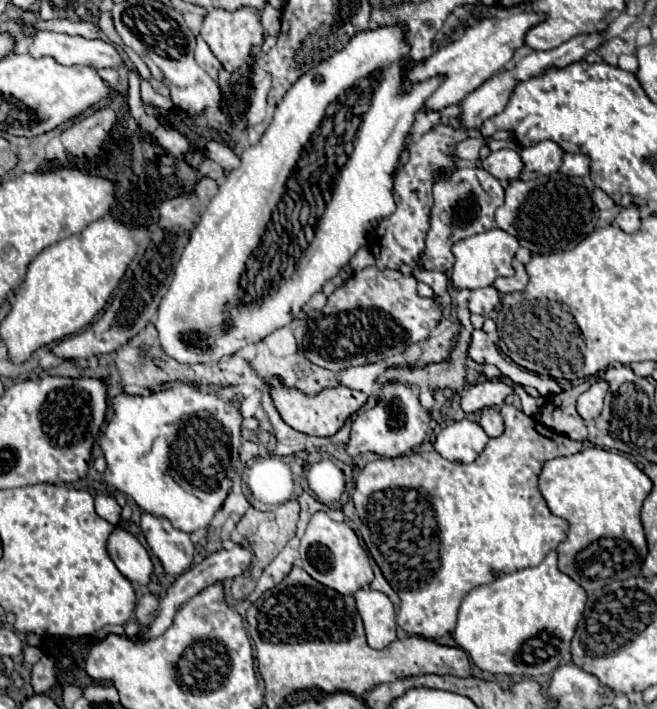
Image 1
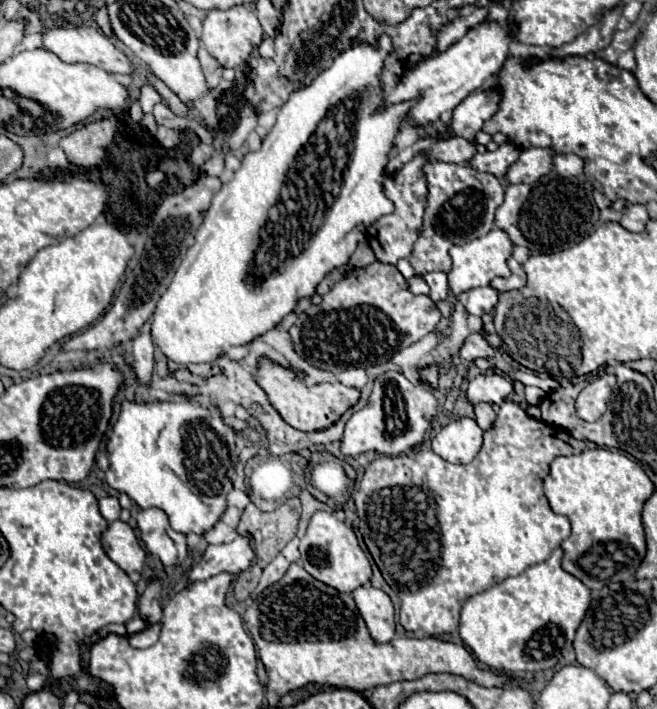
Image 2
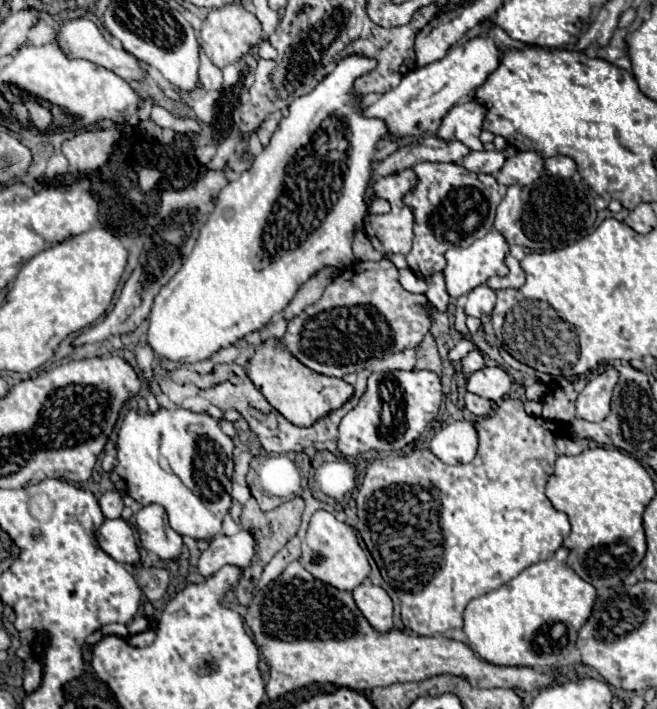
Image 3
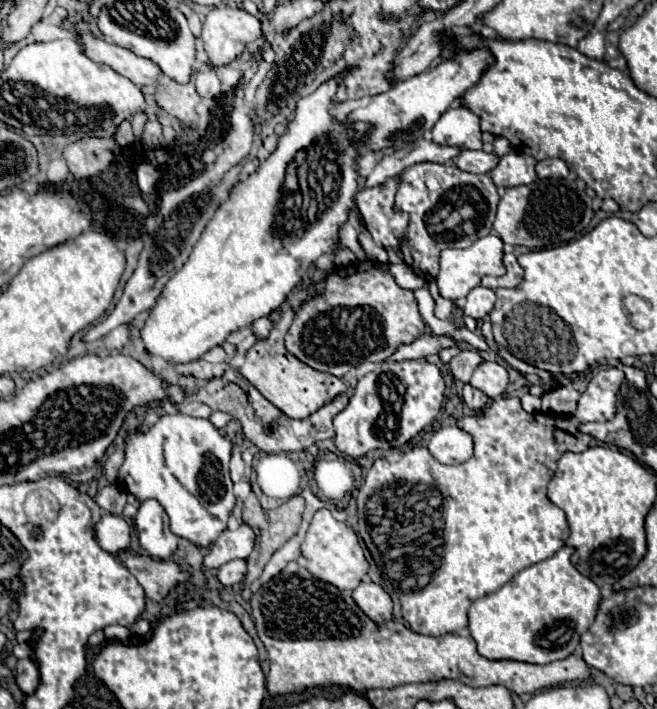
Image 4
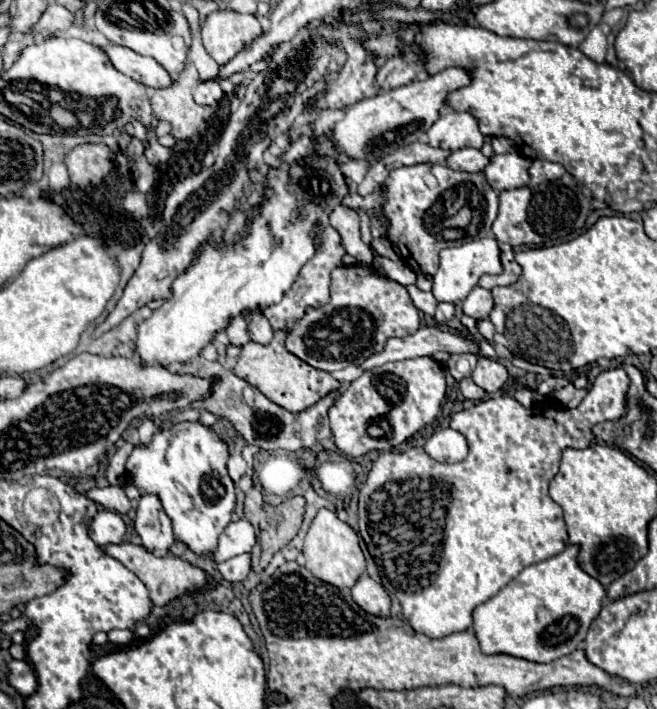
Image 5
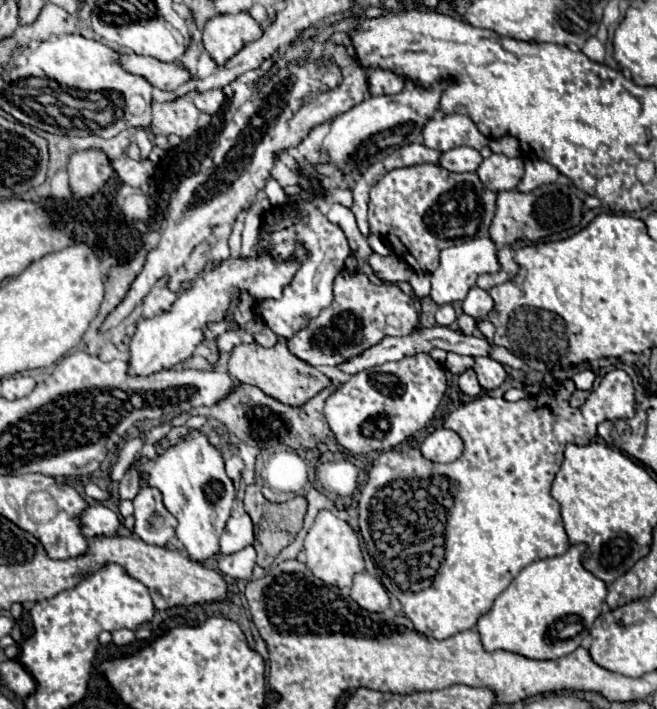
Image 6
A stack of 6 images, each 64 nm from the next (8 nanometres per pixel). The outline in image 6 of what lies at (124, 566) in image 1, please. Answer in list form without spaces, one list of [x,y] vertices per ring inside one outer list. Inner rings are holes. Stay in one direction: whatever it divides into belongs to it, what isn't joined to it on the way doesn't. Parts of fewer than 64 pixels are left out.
[[[102,504],[86,508],[86,512],[80,516],[80,522],[82,522],[82,532],[86,538],[118,536],[118,530],[122,528],[118,514]]]

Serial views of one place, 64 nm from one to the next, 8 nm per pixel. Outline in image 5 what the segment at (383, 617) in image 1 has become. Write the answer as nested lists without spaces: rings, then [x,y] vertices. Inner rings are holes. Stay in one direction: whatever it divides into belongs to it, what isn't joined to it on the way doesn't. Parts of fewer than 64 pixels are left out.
[[[368,574],[360,576],[360,580],[352,588],[352,600],[368,614],[390,616],[390,596]]]

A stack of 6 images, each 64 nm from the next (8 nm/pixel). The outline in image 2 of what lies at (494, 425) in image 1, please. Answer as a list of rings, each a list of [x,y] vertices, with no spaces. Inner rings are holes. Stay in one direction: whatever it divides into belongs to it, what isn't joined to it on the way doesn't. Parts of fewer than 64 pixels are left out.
[[[476,404],[474,406],[474,412],[476,412],[476,422],[482,430],[488,430],[492,428],[494,420],[496,420],[496,412],[492,410],[490,404]]]

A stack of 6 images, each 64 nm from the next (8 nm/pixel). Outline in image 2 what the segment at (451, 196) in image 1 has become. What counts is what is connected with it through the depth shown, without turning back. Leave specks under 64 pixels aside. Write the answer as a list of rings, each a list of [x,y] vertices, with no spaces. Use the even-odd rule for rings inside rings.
[[[430,162],[424,166],[424,174],[428,180],[428,208],[424,212],[424,230],[414,246],[414,252],[410,256],[410,264],[418,274],[426,272],[450,272],[452,270],[452,258],[448,254],[450,246],[454,244],[464,244],[470,242],[478,236],[488,234],[494,228],[494,212],[496,208],[504,202],[504,188],[500,182],[486,172],[478,172],[472,166],[458,166],[458,164],[448,164],[448,162]]]

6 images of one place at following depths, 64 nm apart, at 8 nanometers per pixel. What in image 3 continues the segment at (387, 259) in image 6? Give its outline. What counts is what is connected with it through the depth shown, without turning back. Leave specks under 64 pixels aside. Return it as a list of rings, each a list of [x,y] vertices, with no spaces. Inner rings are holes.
[[[400,270],[400,284],[414,294],[426,292],[426,280],[422,276],[416,276],[412,270]]]

